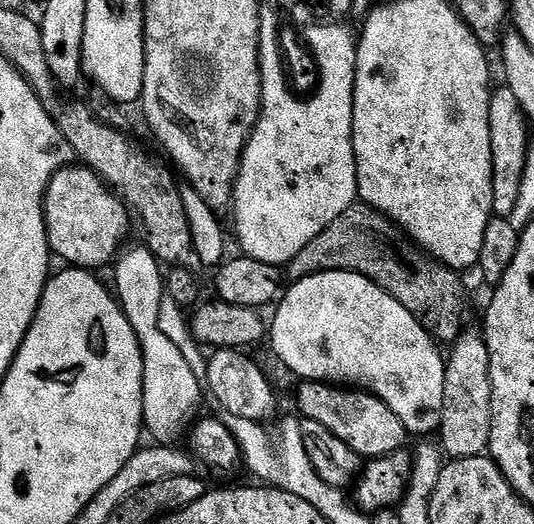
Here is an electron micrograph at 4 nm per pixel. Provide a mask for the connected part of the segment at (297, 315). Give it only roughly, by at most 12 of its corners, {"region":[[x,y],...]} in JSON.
{"region":[[359,273],[298,279],[267,331],[301,381],[441,425],[446,360]]}

